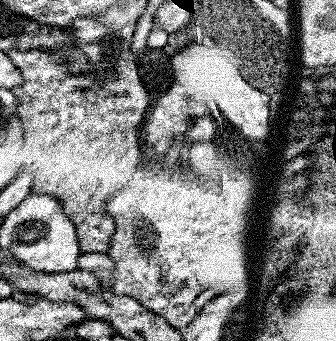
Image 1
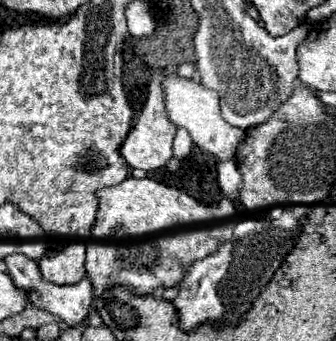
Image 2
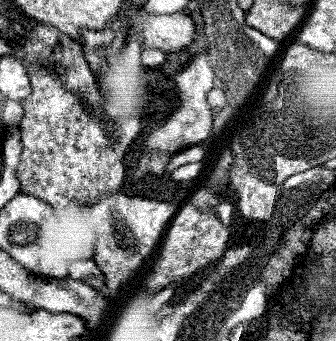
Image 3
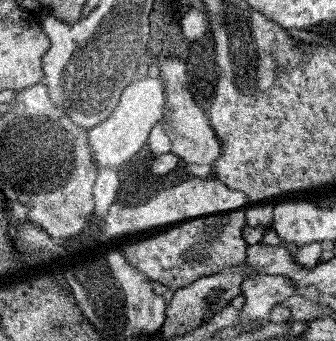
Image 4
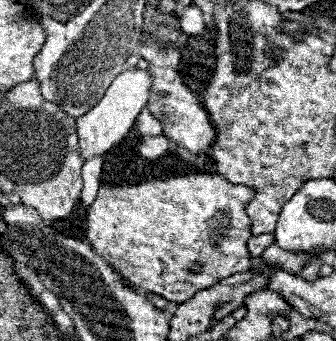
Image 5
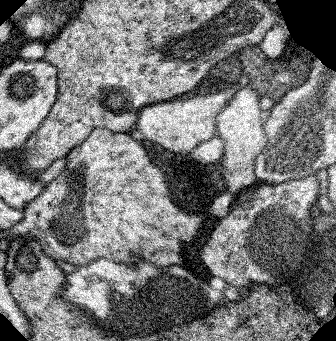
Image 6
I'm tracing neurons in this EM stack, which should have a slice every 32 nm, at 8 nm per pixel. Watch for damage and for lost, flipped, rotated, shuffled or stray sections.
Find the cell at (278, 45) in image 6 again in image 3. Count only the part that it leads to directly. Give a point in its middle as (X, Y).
(153, 56)

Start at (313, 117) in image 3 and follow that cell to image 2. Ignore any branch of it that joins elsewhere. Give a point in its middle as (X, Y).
(290, 164)

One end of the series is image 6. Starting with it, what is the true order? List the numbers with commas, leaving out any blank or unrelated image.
6, 2, 4, 5, 1, 3

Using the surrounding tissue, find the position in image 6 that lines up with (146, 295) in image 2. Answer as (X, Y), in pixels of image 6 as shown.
(51, 257)

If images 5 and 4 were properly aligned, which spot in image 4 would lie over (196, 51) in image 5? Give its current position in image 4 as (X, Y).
(198, 62)

